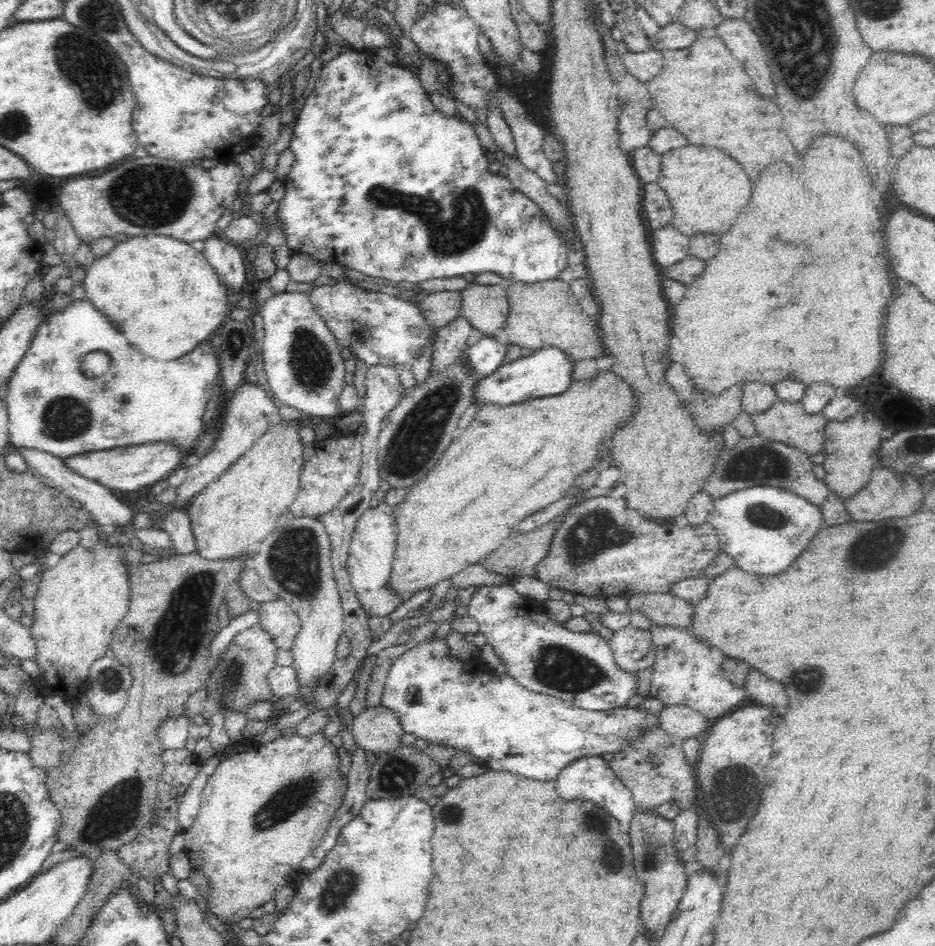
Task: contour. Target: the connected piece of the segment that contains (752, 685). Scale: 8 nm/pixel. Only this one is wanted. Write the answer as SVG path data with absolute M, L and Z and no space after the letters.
M750 670L744 690L747 692L747 696L756 702L756 705L769 708L788 704L788 696L784 692L784 686L776 680L766 678L758 670Z

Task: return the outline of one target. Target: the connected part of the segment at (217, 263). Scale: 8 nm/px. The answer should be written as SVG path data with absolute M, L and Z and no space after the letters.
M217 234L204 242L202 254L216 272L220 283L239 293L246 282L246 260L238 250L238 244L226 241Z

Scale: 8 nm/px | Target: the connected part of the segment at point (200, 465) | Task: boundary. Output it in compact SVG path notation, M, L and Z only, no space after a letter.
M246 383L236 389L227 404L227 412L224 416L219 435L217 436L214 446L210 452L199 458L197 464L187 469L187 475L184 482L177 489L178 498L172 505L166 505L171 509L186 510L189 502L194 499L208 486L208 483L215 481L225 470L234 464L240 455L243 455L263 435L269 426L278 423L291 423L290 420L284 420L278 413L278 405L271 399L271 395L266 393L262 387L256 383Z

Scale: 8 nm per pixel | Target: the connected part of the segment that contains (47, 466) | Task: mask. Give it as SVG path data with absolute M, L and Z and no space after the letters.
M17 447L16 450L22 453L26 463L28 463L26 472L36 475L45 486L58 490L72 501L81 502L82 506L93 516L95 522L98 522L102 527L109 530L117 526L131 527L129 525L132 524L135 513L132 508L129 508L122 500L118 500L114 496L113 490L72 472L70 467L66 466L64 458L58 458L53 454L30 448Z

